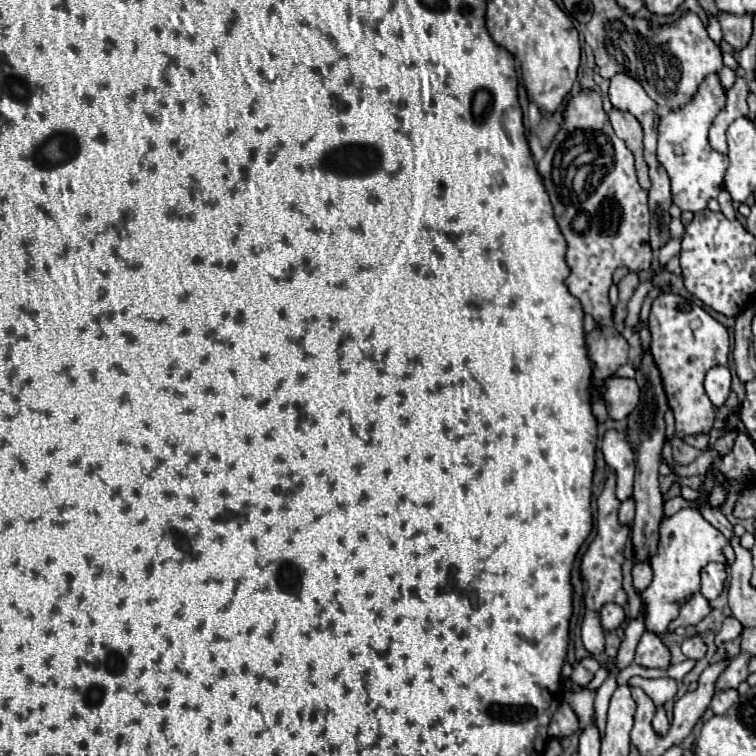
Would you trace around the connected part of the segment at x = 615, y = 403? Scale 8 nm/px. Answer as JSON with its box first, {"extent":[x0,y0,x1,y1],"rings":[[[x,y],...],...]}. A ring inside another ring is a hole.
{"extent":[602,375,640,421],"rings":[[[612,375],[612,377],[604,379],[602,383],[606,387],[604,401],[606,401],[606,407],[608,407],[610,419],[620,421],[620,419],[628,417],[632,413],[632,409],[638,405],[640,389],[638,389],[636,381]]]}

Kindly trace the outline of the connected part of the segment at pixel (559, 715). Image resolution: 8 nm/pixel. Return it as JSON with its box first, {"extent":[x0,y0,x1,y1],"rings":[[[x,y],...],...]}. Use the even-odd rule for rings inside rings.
{"extent":[548,703,578,737],"rings":[[[562,703],[552,715],[548,735],[550,737],[570,737],[578,731],[578,715],[568,703]]]}

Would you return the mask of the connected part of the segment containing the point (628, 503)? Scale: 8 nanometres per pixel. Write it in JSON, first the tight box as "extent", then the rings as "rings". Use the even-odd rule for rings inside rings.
{"extent":[620,499,634,525],"rings":[[[626,499],[622,505],[620,505],[620,521],[630,525],[634,521],[634,499]]]}

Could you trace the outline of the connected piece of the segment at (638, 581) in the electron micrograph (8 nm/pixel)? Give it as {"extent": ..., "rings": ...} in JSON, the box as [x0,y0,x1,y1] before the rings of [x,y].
{"extent":[632,561,652,593],"rings":[[[636,561],[634,567],[632,567],[632,577],[634,577],[634,587],[638,593],[642,593],[650,581],[652,581],[652,569],[648,563],[642,563],[642,561]]]}

